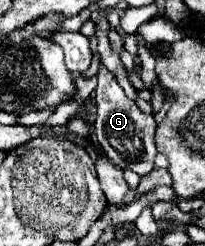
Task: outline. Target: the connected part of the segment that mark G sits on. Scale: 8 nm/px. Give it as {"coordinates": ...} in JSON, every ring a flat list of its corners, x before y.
{"coordinates":[[102,63,98,67,98,87,96,87,96,123,94,123,94,135,100,145,100,149,108,155,108,159,122,167,132,169,134,173,148,175,152,171,152,163,156,157,156,145,154,145,154,131,156,123,150,113,142,113,132,99,128,99,122,91,122,87,116,83,114,73,110,73]]}

